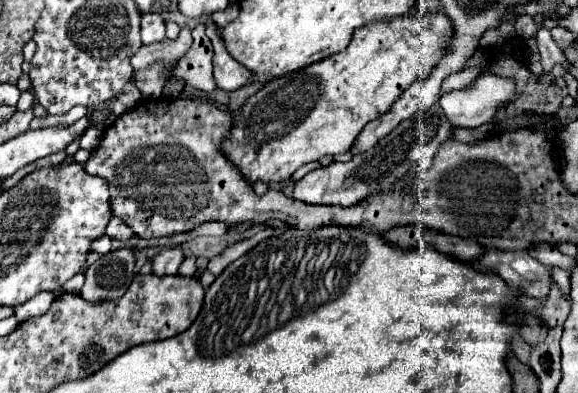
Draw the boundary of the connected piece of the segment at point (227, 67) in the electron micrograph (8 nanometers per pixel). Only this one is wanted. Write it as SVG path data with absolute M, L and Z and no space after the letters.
M209 18L207 20L207 36L213 42L215 48L215 56L213 56L213 76L215 82L221 90L237 90L241 86L247 86L253 80L253 72L249 68L245 68L243 64L239 64L223 46L219 34L217 34L217 26L215 22Z

